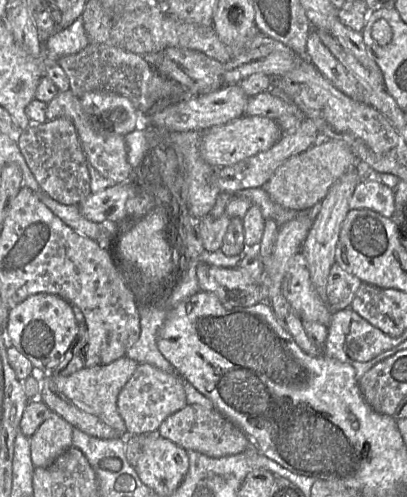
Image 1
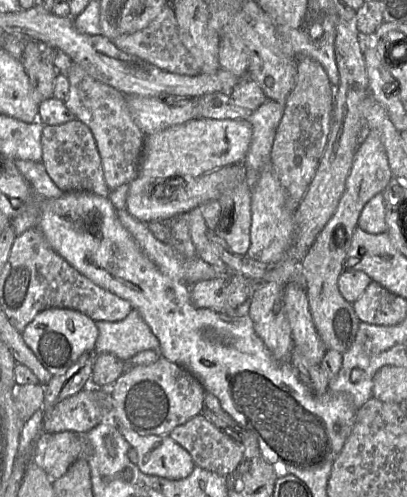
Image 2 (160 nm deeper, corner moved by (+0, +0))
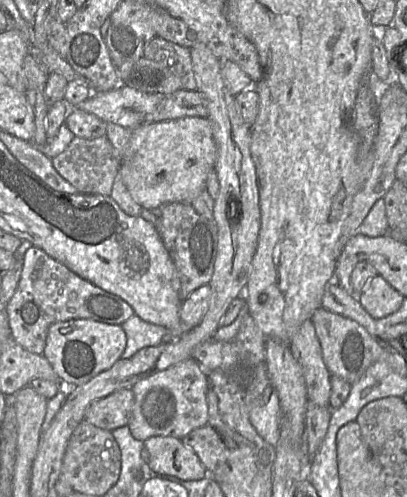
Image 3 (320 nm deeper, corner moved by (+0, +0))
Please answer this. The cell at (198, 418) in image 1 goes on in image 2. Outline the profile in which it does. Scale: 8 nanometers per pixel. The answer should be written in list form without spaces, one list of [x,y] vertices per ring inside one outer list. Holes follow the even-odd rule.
[[[202,413],[174,428],[169,436],[189,452],[197,466],[225,477],[237,468],[243,457],[242,443],[216,427]]]

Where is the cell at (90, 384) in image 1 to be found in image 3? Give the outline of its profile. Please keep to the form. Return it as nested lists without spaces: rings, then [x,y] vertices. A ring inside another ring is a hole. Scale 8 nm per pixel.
[[[154,436],[144,441],[148,454],[147,463],[152,471],[174,476],[183,481],[203,479],[207,470],[197,454],[181,439],[170,436]]]

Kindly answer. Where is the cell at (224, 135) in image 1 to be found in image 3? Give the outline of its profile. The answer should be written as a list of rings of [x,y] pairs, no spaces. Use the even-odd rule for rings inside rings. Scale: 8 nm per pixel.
[[[184,117],[161,122],[144,123],[132,135],[120,159],[118,174],[134,200],[145,208],[158,208],[166,203],[192,204],[205,189],[211,170],[215,169],[217,146],[212,125],[207,117]]]

